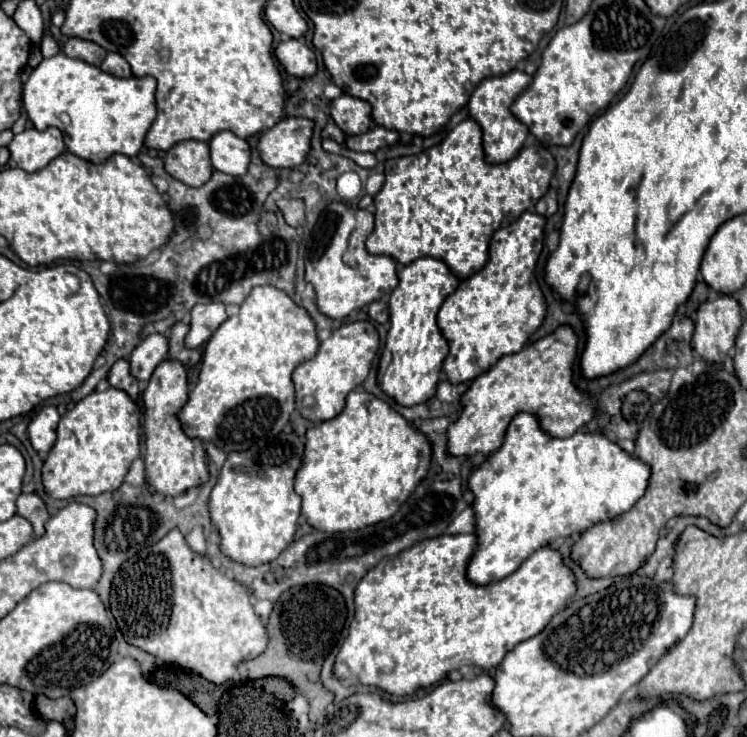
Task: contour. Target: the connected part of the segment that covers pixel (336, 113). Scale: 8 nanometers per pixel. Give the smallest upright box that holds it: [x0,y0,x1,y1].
[330,93,372,135]

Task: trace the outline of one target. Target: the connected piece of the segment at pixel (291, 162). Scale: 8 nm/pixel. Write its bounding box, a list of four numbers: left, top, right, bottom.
[258,117,312,169]

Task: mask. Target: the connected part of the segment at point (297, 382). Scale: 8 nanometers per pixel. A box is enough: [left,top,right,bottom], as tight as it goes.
[294,321,380,423]

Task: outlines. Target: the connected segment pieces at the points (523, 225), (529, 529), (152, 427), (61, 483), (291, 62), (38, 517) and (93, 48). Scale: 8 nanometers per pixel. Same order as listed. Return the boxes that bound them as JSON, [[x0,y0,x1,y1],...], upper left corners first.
[[438,211,548,383],[468,413,650,585],[144,359,208,497],[42,387,142,499],[274,39,316,77],[16,493,50,537],[62,37,106,65]]

